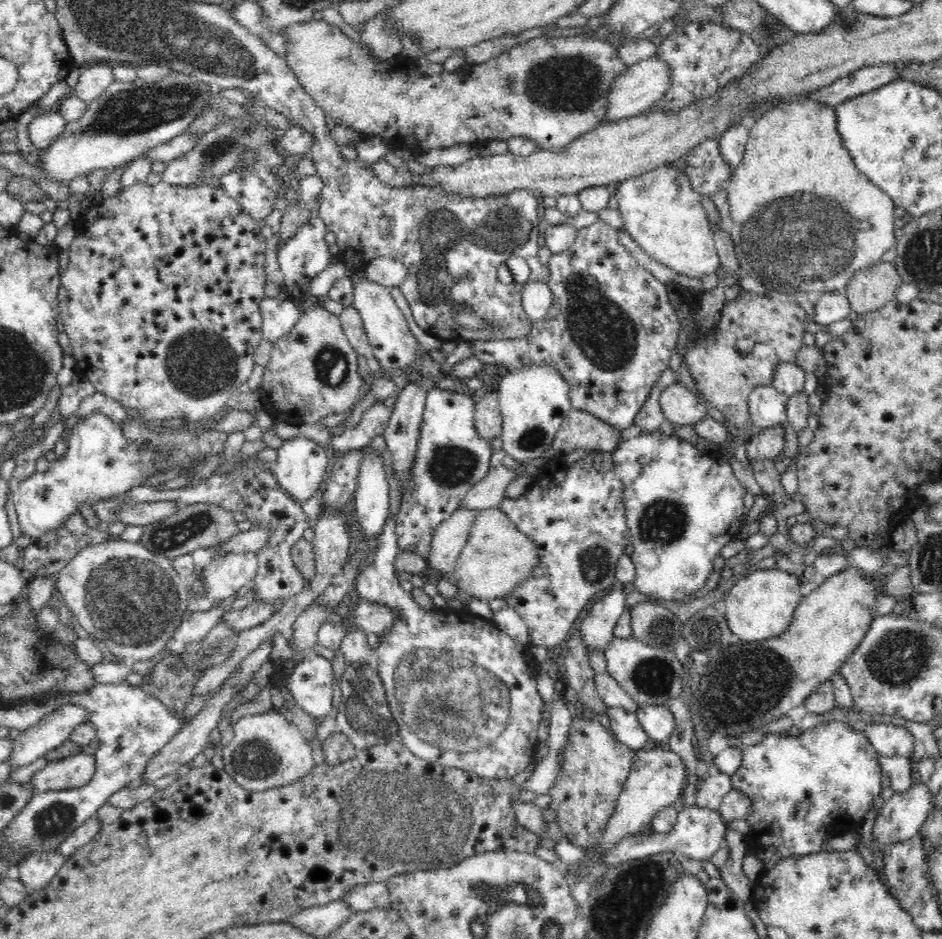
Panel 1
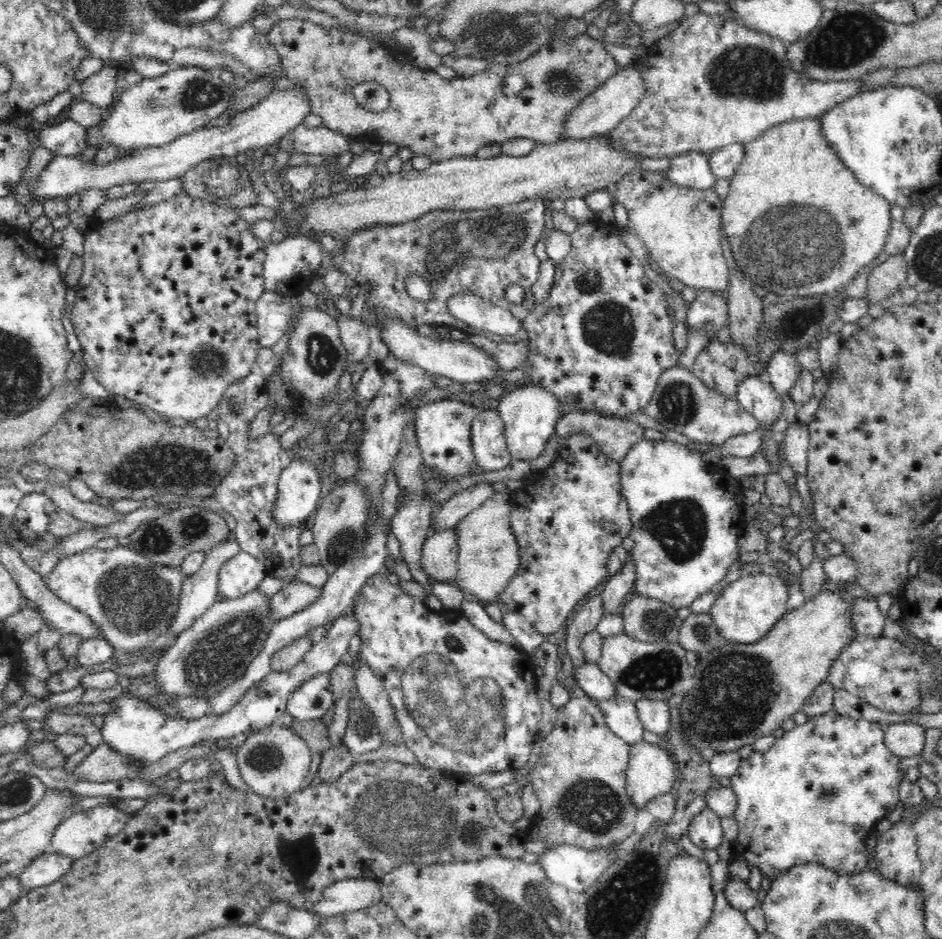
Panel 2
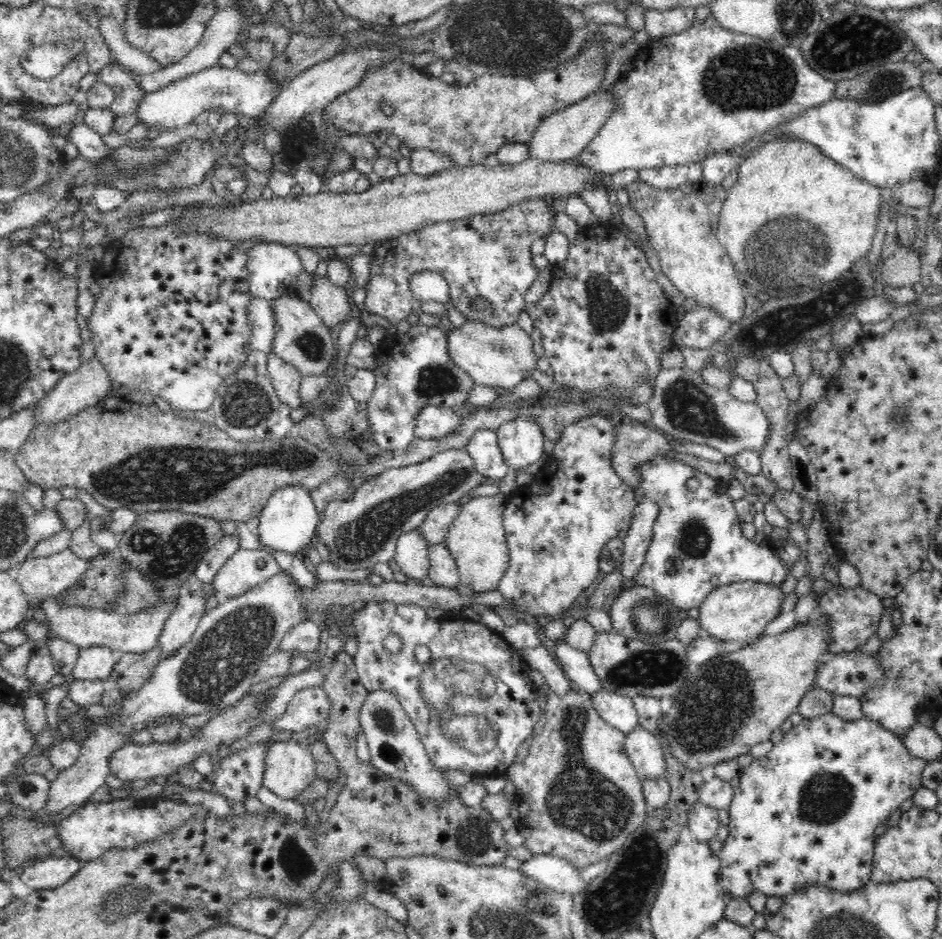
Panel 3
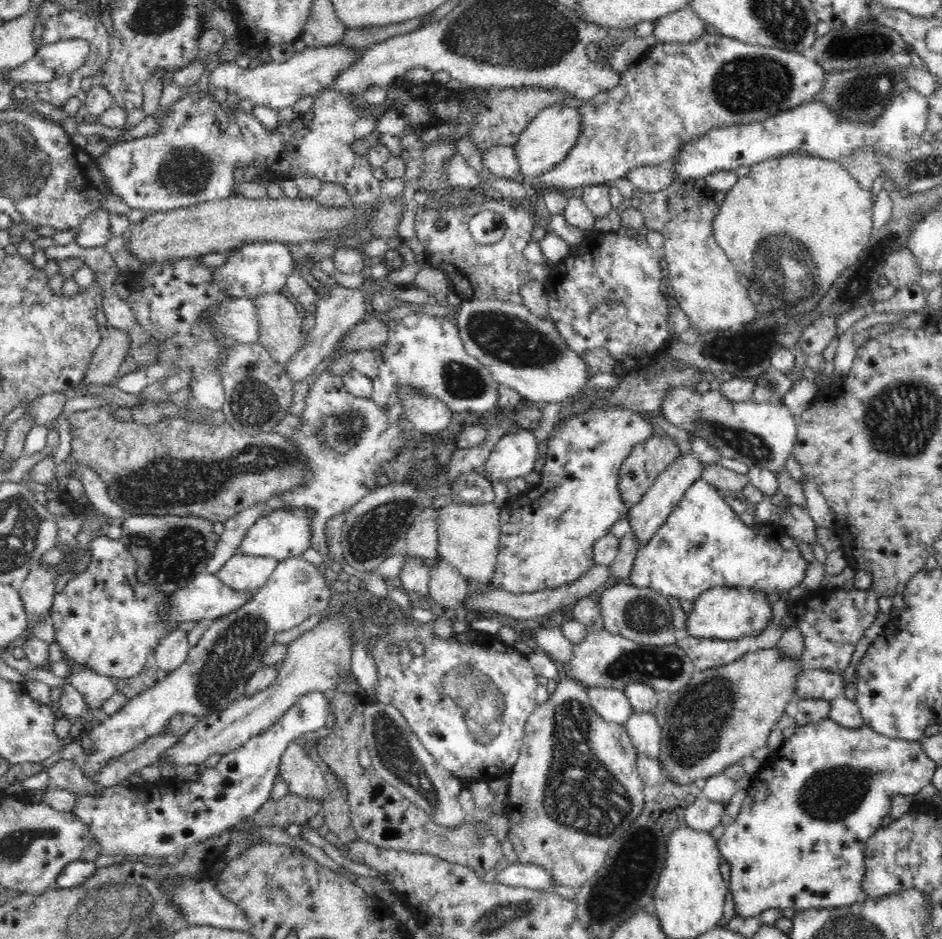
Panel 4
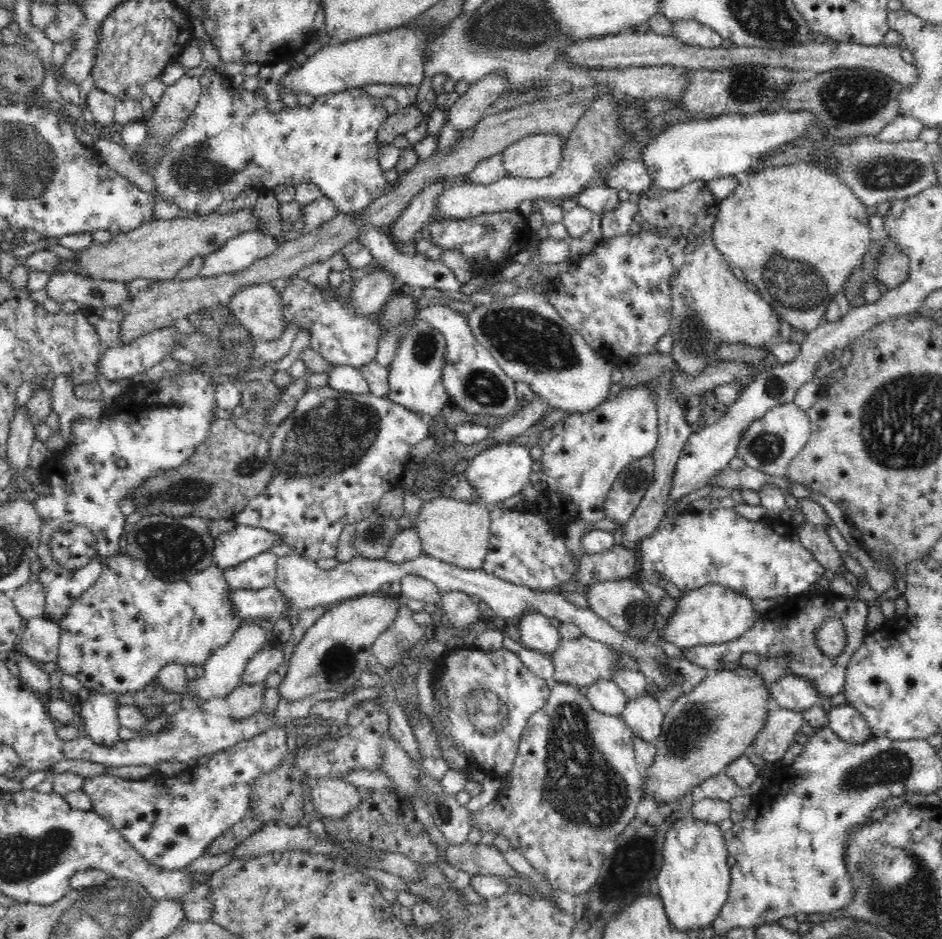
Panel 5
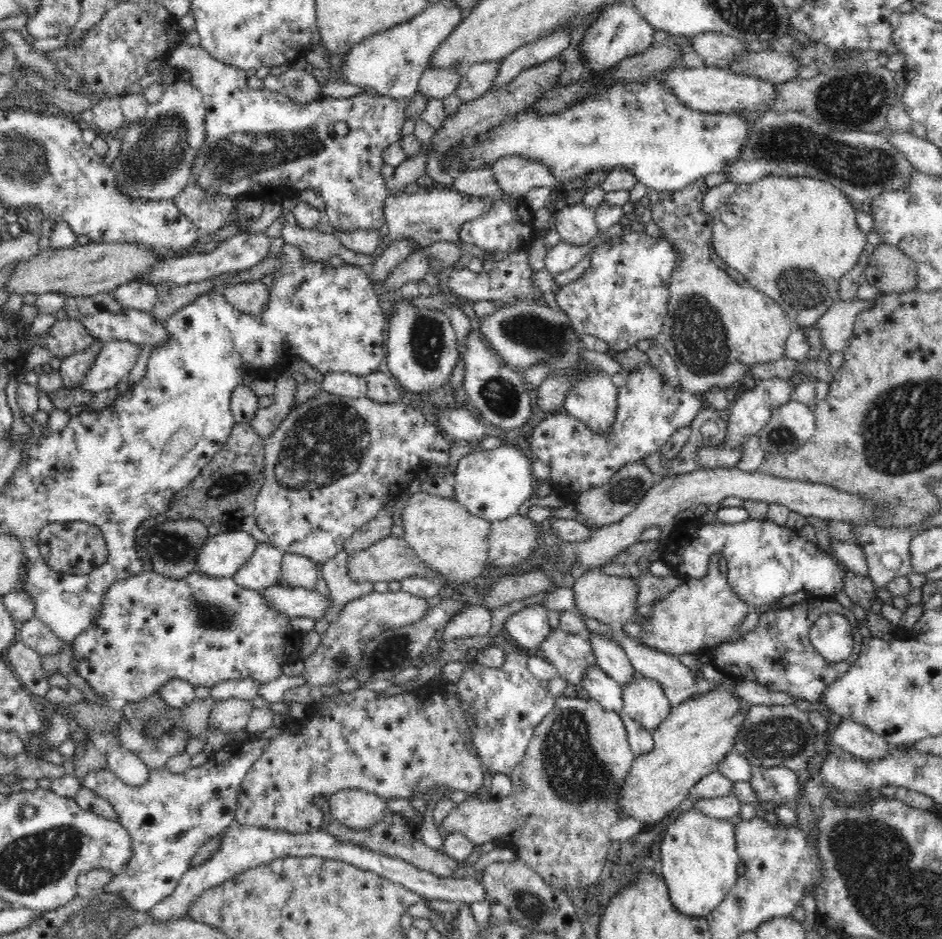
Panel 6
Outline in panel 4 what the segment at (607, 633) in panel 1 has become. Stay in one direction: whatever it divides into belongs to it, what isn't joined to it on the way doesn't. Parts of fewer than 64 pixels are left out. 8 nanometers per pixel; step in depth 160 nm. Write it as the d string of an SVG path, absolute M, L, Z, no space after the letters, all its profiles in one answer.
M693 438L690 452L681 454L678 460L674 460L658 475L656 482L644 493L644 496L629 508L631 532L636 537L640 549L650 542L650 538L666 522L672 509L682 500L686 489L702 476L703 468L718 463L721 457L720 451L710 446L709 442L705 442L703 438Z

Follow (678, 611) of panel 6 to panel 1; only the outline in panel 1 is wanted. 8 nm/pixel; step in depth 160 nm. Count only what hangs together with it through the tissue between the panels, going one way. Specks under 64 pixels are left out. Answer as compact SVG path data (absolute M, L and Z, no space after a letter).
M777 567L759 569L738 580L723 600L724 617L734 633L735 641L765 641L784 634L794 618L796 606L803 599L800 584L799 577Z

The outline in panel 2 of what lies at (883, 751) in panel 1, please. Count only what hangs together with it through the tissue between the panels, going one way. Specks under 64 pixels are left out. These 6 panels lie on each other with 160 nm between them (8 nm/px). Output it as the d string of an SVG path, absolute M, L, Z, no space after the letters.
M912 722L889 724L884 729L884 742L898 759L922 755L926 746L926 728Z

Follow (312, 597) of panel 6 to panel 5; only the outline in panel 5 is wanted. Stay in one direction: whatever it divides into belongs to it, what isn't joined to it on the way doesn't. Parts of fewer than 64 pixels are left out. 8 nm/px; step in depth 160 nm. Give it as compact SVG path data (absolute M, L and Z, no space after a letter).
M275 585L258 590L230 589L227 598L234 614L246 619L277 619L289 611L289 600Z

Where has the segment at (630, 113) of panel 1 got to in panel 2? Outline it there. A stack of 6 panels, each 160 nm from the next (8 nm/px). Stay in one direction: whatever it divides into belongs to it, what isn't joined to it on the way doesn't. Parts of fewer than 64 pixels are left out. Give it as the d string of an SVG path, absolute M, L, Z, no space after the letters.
M618 67L614 76L606 79L578 108L566 118L562 126L562 138L585 139L599 137L610 133L638 106L646 92L646 83L642 77L642 68Z

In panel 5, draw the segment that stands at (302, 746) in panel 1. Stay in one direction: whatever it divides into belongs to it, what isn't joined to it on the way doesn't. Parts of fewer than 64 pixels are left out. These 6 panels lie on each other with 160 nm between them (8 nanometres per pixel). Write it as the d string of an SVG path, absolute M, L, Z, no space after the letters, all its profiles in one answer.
M320 778L310 788L310 802L325 817L342 818L362 802L359 788L341 778Z

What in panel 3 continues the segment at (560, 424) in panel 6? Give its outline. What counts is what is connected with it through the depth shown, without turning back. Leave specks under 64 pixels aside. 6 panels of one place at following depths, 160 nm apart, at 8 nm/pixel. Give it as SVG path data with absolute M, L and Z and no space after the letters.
M594 414L582 417L563 428L554 450L533 481L506 496L503 526L510 560L500 578L497 591L530 616L556 619L568 610L600 572L600 552L618 532L628 531L638 504L635 491L613 467L611 450L615 441L615 426L606 416Z

